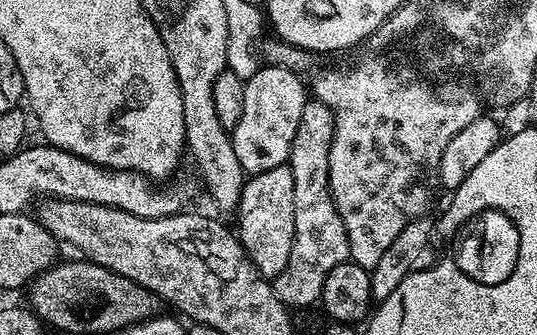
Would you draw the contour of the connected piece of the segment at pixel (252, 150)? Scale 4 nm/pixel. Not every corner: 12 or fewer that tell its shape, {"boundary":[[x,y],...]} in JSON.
{"boundary":[[262,64],[231,130],[246,174],[289,160],[307,100],[298,74]]}

